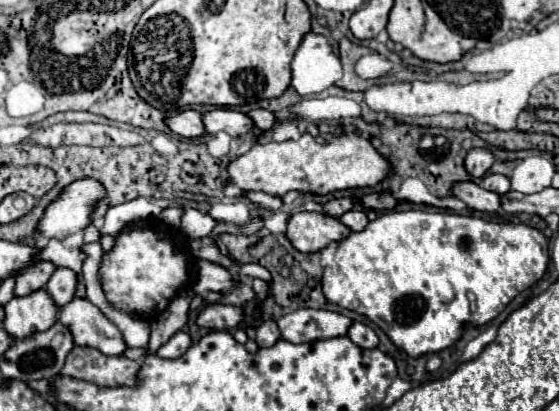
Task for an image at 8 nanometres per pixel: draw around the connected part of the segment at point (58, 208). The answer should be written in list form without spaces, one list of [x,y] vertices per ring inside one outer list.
[[[82,178],[68,184],[56,200],[52,200],[42,218],[36,224],[36,236],[64,238],[78,230],[84,230],[100,200],[106,198],[102,182],[94,178]]]

